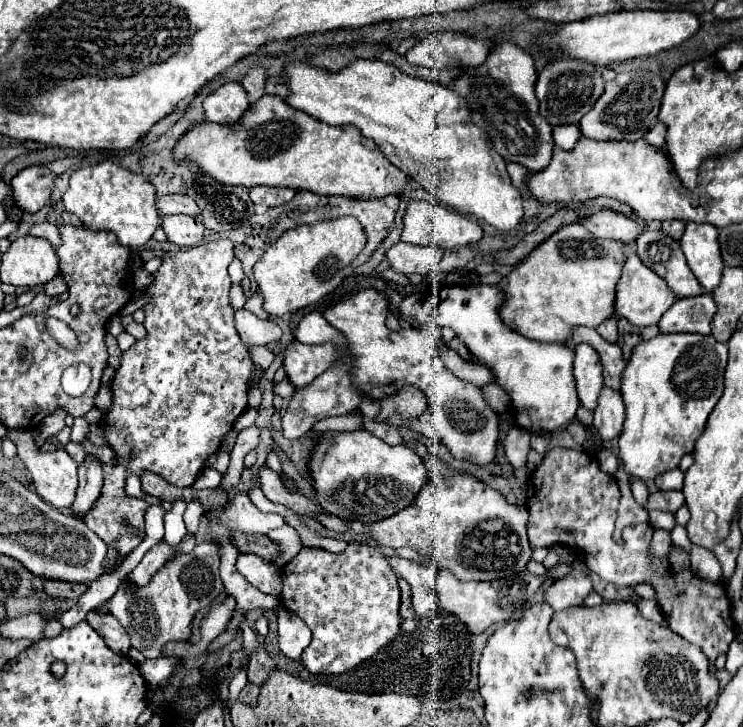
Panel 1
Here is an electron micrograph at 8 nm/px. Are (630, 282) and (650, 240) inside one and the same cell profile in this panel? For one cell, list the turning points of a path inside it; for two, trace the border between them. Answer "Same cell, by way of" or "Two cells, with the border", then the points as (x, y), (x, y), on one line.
Two cells, with the border (636, 253), (649, 269), (652, 269), (657, 275), (667, 280), (671, 291), (678, 298)

